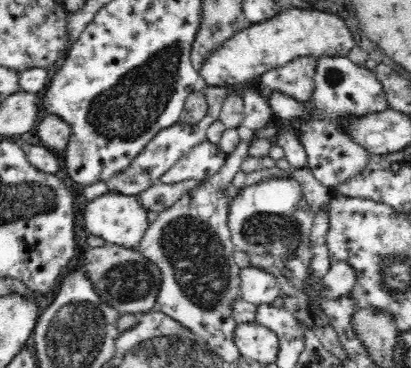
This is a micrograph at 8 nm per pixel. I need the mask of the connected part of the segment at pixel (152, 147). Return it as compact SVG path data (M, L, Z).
M199 80L197 88L202 90L202 94L207 99L208 109L206 115L195 124L184 124L178 121L174 125L160 130L144 145L145 149L139 152L139 155L130 163L129 167L122 169L120 173L116 173L114 177L108 177L106 185L109 191L122 195L139 195L139 193L146 191L152 184L156 183L170 168L174 167L189 150L206 141L206 129L218 120L222 103L228 97L228 91L222 87L208 86L201 80Z

